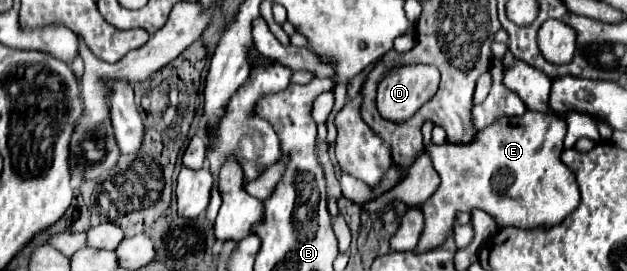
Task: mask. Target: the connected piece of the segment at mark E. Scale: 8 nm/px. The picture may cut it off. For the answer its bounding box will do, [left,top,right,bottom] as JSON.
[414,110,580,254]

